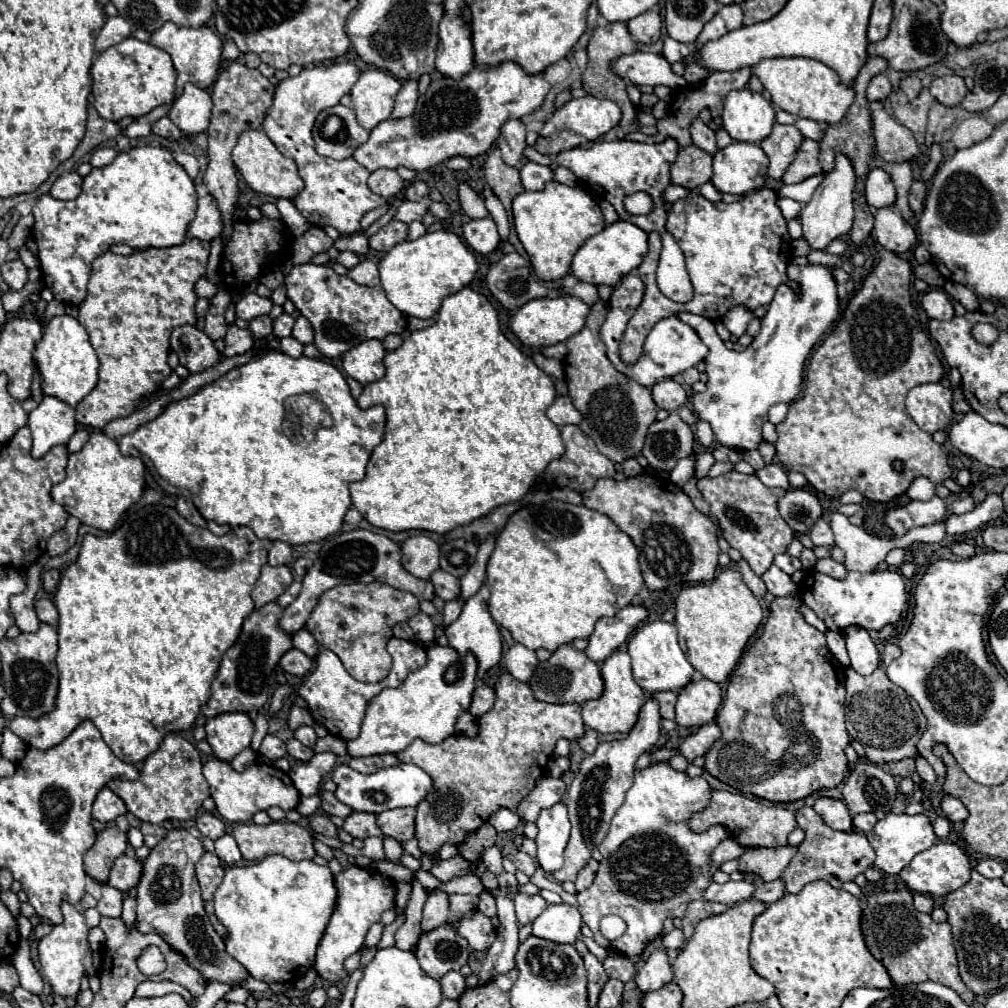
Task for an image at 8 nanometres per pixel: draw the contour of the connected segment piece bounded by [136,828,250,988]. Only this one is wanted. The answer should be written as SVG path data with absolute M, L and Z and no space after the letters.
M178 828L178 830L172 830L168 832L168 836L158 842L158 846L152 848L150 856L144 860L144 876L140 880L140 886L136 888L136 902L138 902L138 908L136 908L136 928L138 932L142 934L150 934L152 930L158 932L162 936L162 940L176 952L180 952L184 956L184 960L194 966L202 978L206 982L224 982L228 986L242 986L244 980L250 976L248 970L238 962L234 960L228 952L226 952L226 944L224 940L216 934L216 930L212 928L210 920L208 920L208 914L204 910L204 900L200 896L200 886L198 886L198 880L196 880L196 872L194 872L194 864L204 856L204 848L202 848L202 842L200 838L192 836L188 830L184 828Z

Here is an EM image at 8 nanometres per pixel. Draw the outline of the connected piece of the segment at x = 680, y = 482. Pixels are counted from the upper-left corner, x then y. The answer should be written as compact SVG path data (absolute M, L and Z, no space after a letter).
M686 456L671 471L670 481L681 488L692 476L694 476L694 458Z

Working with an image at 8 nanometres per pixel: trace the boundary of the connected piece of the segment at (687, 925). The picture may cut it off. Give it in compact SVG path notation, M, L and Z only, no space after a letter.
M694 900L688 904L688 910L682 918L682 934L686 940L692 938L694 934L694 928L700 920L708 918L708 916L714 916L714 914L720 914L720 912L726 912L728 906L720 904L720 902L708 902L708 900Z

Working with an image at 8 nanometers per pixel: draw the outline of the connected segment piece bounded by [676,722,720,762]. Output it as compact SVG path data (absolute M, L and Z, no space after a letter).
M710 722L710 724L704 724L700 726L698 730L694 730L692 734L680 738L676 750L678 754L682 754L688 762L692 762L696 756L704 756L706 750L714 744L714 740L720 738L720 728Z

